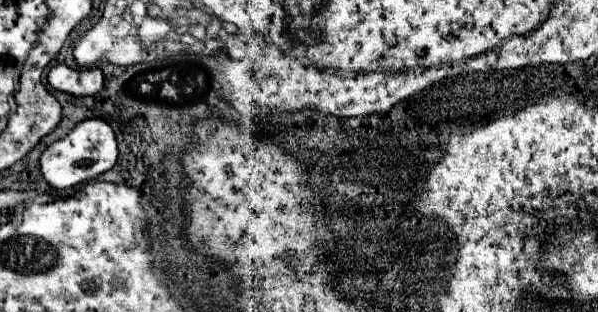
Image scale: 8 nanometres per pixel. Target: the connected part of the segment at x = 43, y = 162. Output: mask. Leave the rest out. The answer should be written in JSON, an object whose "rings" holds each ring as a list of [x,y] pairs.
{"rings":[[[85,119],[73,127],[69,135],[53,141],[41,155],[39,165],[45,181],[55,189],[73,187],[97,179],[117,163],[117,141],[113,129],[101,119]]]}

